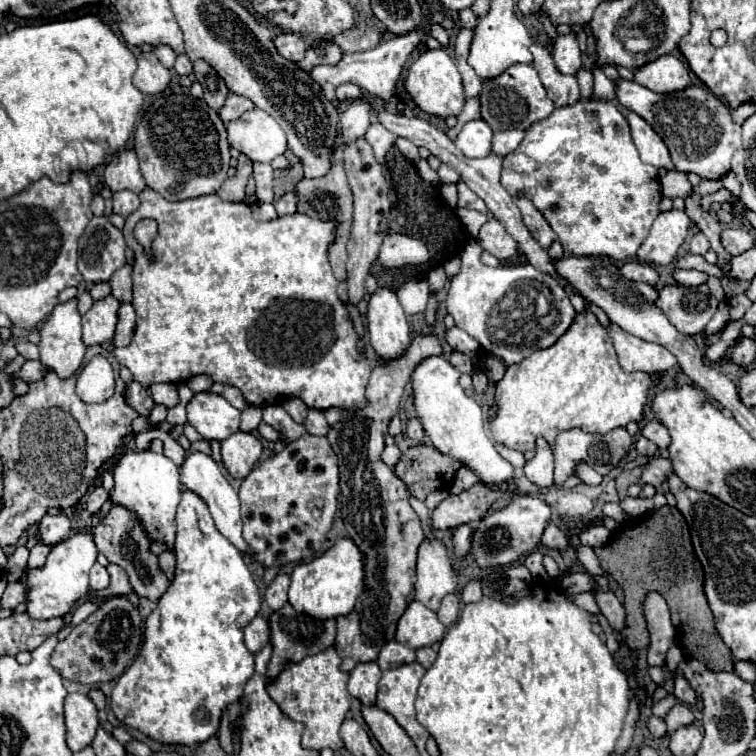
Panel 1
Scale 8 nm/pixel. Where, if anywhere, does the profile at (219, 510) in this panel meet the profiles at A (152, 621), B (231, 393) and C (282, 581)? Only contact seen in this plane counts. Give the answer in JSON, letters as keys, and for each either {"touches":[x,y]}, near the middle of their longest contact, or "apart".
{"A":{"touches":[213,520]},"B":"apart","C":"apart"}

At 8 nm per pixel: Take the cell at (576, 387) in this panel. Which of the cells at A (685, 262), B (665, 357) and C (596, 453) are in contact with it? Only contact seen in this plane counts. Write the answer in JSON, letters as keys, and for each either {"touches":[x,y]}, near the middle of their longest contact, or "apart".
{"A":"apart","B":{"touches":[614,347]},"C":{"touches":[586,431]}}

